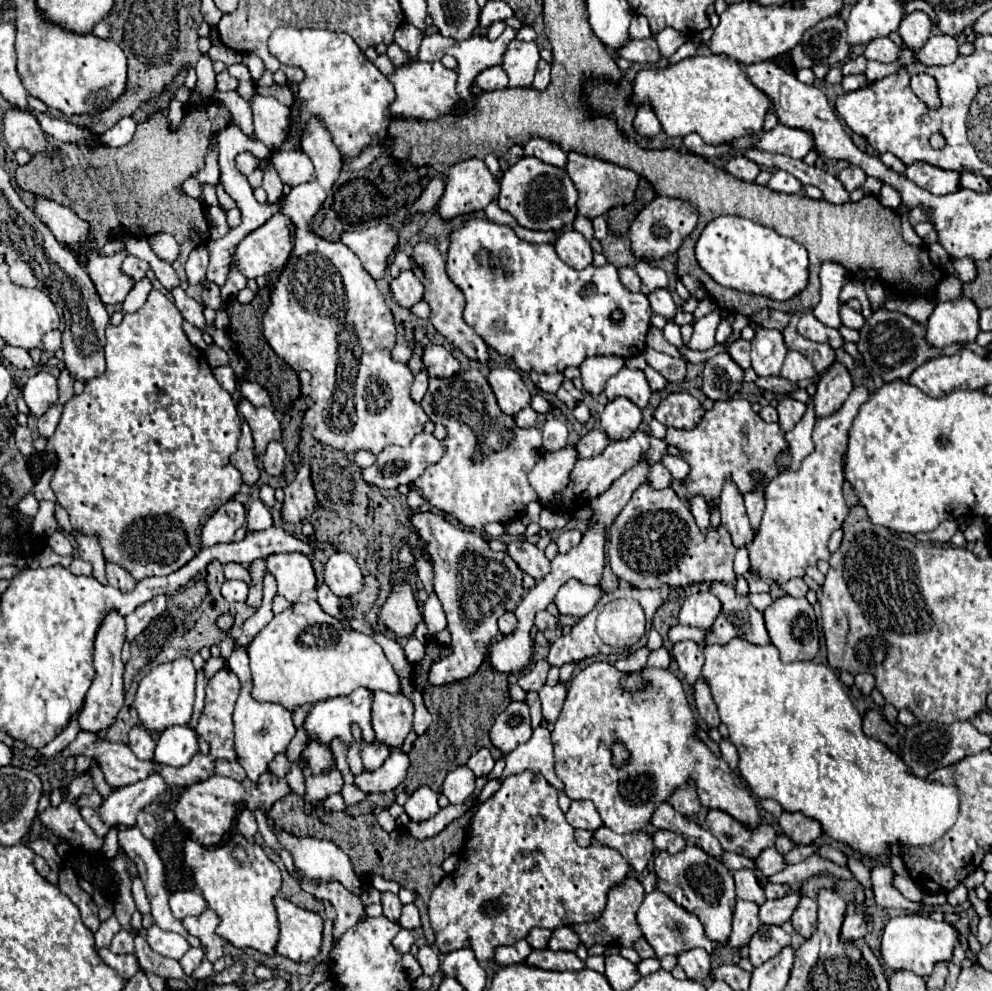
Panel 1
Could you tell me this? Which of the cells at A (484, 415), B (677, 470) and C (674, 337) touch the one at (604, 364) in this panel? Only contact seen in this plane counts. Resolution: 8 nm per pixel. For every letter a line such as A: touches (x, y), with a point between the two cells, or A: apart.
A: apart
B: apart
C: apart

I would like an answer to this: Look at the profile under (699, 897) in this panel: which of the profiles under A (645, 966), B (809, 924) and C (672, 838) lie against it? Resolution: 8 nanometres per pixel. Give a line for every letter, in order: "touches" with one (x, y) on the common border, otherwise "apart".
A: apart
B: apart
C: touches (672, 853)

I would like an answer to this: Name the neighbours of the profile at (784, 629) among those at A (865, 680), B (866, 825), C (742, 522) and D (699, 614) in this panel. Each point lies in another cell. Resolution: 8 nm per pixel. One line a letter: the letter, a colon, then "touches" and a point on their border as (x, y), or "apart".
A: apart
B: touches (790, 661)
C: apart
D: apart

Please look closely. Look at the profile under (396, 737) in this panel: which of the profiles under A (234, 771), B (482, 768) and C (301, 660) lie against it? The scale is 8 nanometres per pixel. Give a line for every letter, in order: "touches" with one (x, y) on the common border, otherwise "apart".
A: apart
B: apart
C: touches (386, 691)

